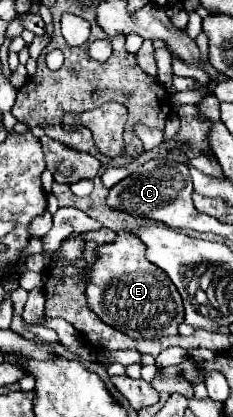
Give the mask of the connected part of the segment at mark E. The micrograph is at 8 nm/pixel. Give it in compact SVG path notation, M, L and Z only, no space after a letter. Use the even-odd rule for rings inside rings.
M129 234L117 236L113 242L103 244L97 248L97 260L83 272L87 286L85 286L85 296L87 296L87 306L97 314L97 318L111 328L131 336L131 338L155 338L155 336L173 336L177 334L177 326L183 322L183 302L173 286L173 282L149 260L145 260L145 248L141 240Z

